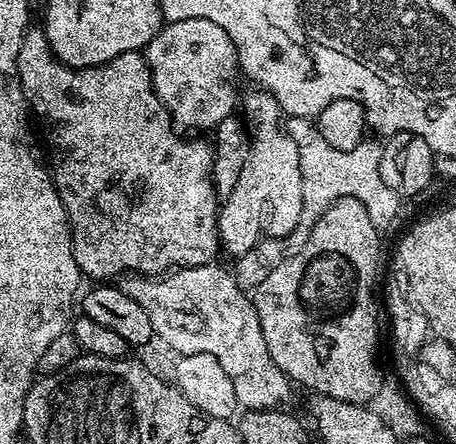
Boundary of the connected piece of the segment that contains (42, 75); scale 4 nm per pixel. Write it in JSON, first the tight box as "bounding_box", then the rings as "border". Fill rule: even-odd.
{"bounding_box":[18,27,220,279],"border":[[[30,27],[27,28],[24,39],[22,40],[22,46],[20,47],[20,55],[18,56],[18,78],[22,84],[22,90],[26,96],[26,104],[28,106],[29,112],[34,113],[38,116],[38,121],[42,124],[42,133],[46,136],[46,145],[50,148],[50,157],[54,160],[54,165],[52,164],[52,176],[54,179],[54,186],[58,189],[58,198],[62,200],[62,206],[64,211],[68,215],[70,220],[70,231],[74,235],[74,254],[76,255],[76,263],[78,264],[78,269],[87,278],[89,277],[102,277],[98,279],[114,279],[117,273],[122,273],[121,275],[166,275],[171,271],[177,271],[179,269],[191,269],[192,267],[200,267],[201,265],[209,265],[215,260],[214,257],[217,253],[220,253],[220,242],[218,239],[218,210],[220,208],[220,198],[217,193],[214,192],[214,151],[209,144],[206,145],[202,141],[185,141],[184,138],[178,137],[179,130],[176,128],[173,121],[170,120],[170,112],[165,109],[162,105],[162,100],[156,95],[154,90],[154,84],[150,78],[150,68],[146,65],[146,58],[141,52],[136,53],[125,53],[120,55],[116,59],[109,61],[107,65],[99,65],[97,69],[69,69],[68,66],[62,64],[53,53],[50,52],[46,44],[46,34],[41,28]]]}

